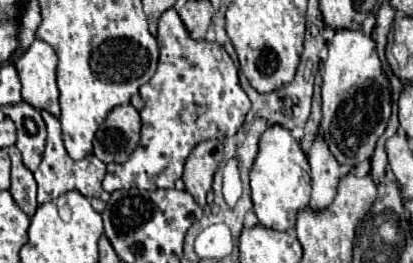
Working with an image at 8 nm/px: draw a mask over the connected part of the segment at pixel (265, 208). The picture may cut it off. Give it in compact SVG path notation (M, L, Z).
M271 126L259 142L259 154L251 168L251 200L259 224L279 232L291 232L297 222L299 210L309 206L311 176L309 162L301 146L293 140L291 132L281 126Z

